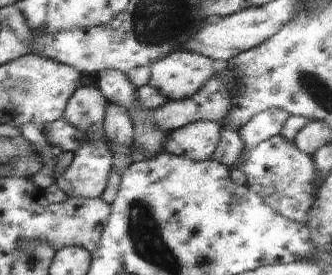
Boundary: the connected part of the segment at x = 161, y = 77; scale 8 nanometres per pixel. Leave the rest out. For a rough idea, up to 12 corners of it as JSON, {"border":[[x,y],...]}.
{"border":[[175,50],[150,66],[167,100],[197,93],[217,76],[214,61]]}

